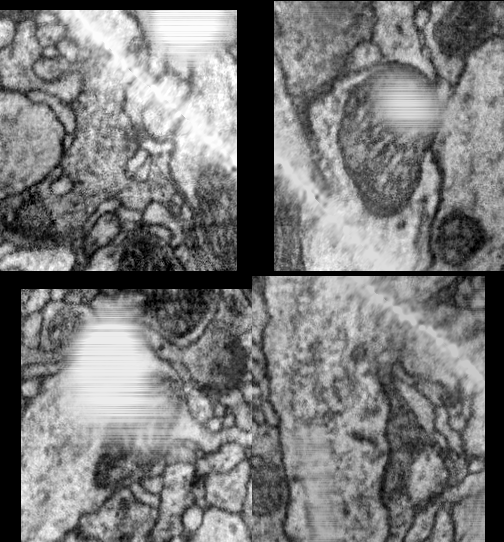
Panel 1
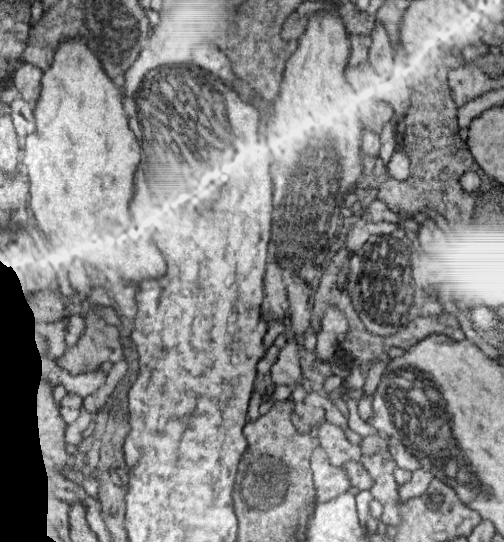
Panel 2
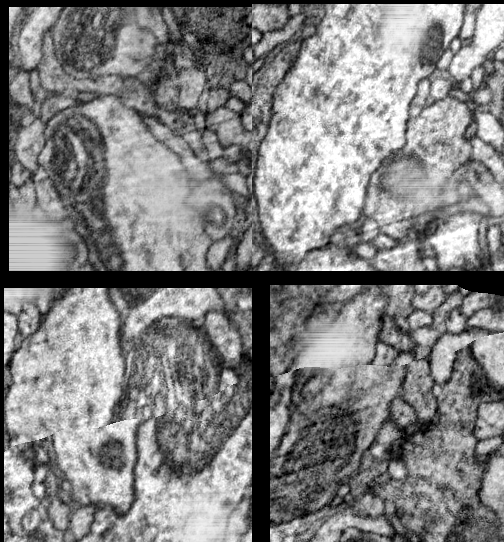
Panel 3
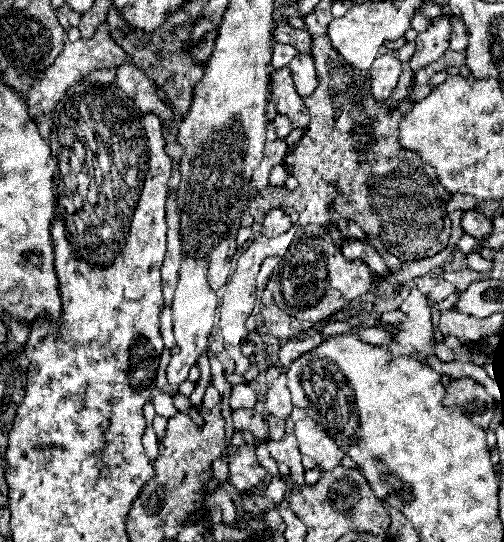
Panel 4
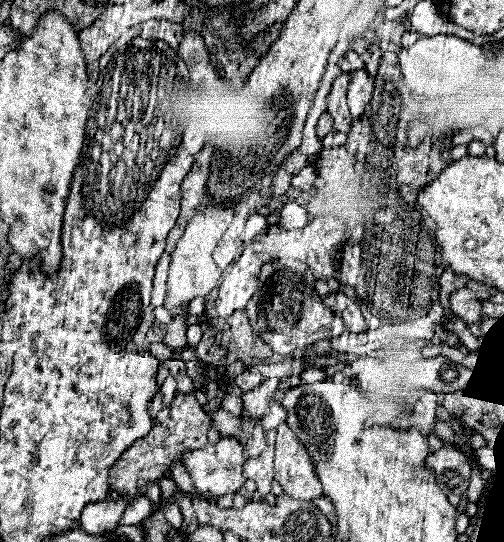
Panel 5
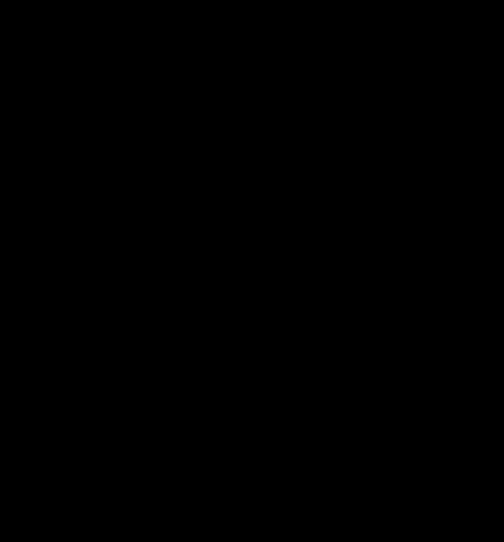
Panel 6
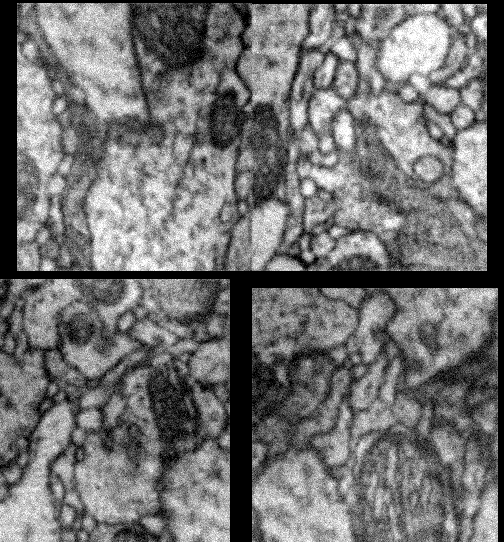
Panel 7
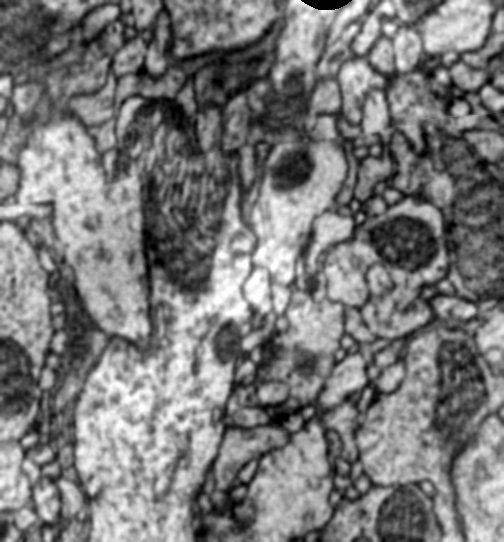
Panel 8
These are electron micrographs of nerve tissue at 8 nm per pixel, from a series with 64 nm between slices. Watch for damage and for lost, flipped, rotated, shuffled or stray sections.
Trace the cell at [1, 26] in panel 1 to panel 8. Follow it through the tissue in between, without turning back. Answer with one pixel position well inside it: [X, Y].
[503, 78]

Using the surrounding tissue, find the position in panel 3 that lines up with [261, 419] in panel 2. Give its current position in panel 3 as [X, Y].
[422, 114]

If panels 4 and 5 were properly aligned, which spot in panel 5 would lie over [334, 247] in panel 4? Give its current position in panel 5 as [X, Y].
[316, 286]

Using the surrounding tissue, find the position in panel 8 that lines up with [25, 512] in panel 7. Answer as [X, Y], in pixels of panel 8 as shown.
[302, 465]

